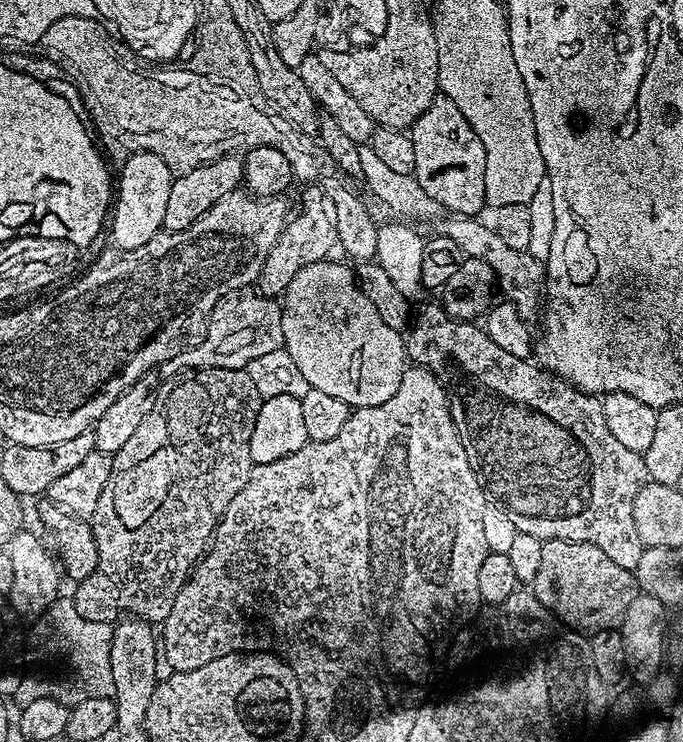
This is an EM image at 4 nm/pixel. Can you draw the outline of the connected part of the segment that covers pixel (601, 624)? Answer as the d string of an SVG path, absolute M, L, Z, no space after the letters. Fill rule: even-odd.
M569 540L544 541L541 569L530 588L536 591L533 592L535 600L551 615L553 612L568 623L565 625L569 629L584 634L616 628L638 594L633 569L618 566L618 562L606 558L598 546Z

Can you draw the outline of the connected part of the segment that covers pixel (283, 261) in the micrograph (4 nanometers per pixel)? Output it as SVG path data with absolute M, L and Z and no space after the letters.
M320 186L305 188L308 189L305 190L304 197L300 200L300 213L297 216L295 213L289 219L288 225L276 236L274 250L270 250L264 269L260 271L258 291L262 296L283 297L290 282L303 267L319 260L329 259L333 255L332 248L337 247L338 221L334 202L330 202L330 194L326 194Z

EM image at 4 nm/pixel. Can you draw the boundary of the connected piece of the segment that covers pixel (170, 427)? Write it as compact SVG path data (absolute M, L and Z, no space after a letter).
M197 368L187 372L179 372L177 376L163 381L164 389L156 392L156 401L146 414L146 419L130 434L126 446L112 456L112 473L110 482L106 482L106 490L102 490L102 498L98 502L98 510L90 521L94 530L94 542L98 542L97 572L90 578L79 581L75 585L76 596L74 603L78 614L94 622L116 622L122 614L131 614L133 617L146 620L153 626L163 625L164 619L170 614L170 606L174 606L174 598L178 598L178 590L182 590L185 580L188 579L193 568L196 567L201 556L204 555L220 522L220 515L230 506L230 498L246 486L252 469L250 458L250 434L254 434L254 418L258 418L258 410L262 403L258 394L258 386L250 379L250 374L243 368Z

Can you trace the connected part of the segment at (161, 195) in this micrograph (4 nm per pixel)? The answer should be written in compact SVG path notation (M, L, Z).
M133 152L129 155L128 161L119 169L120 184L118 180L118 187L114 192L114 211L110 216L110 228L112 224L112 241L111 243L117 248L125 248L126 250L134 250L138 246L144 245L145 242L150 242L150 238L154 238L156 232L161 231L164 226L164 219L166 218L166 201L170 199L170 186L172 185L174 174L170 170L170 166L166 166L166 162L162 162L162 158L158 158L158 154L150 154L149 152Z

